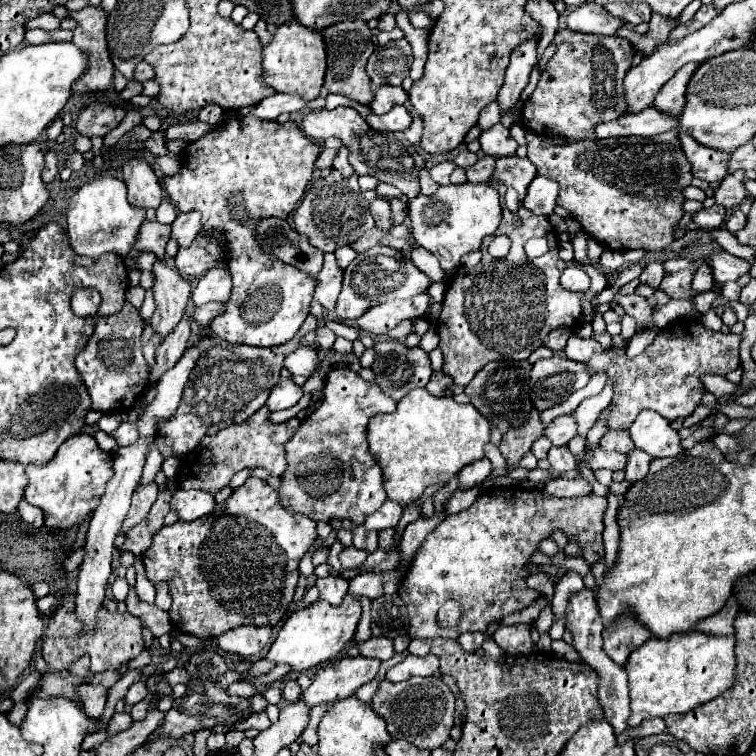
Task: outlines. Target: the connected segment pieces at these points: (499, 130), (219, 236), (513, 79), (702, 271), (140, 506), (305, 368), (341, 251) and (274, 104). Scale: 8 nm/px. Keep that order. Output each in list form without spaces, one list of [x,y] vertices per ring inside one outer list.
[[[496,123],[492,129],[484,131],[480,135],[480,143],[482,143],[482,151],[496,159],[514,155],[518,147],[518,143],[510,137],[510,131],[502,123]]]
[[[214,229],[210,235],[198,235],[190,247],[180,247],[174,261],[182,275],[202,277],[214,267],[228,269],[230,249],[226,247],[226,233]]]
[[[530,37],[512,51],[510,65],[506,69],[506,79],[498,93],[498,101],[502,101],[502,113],[514,107],[514,103],[520,99],[522,89],[528,85],[532,65],[536,63],[536,45],[538,37]]]
[[[702,263],[702,267],[694,273],[694,279],[692,279],[692,289],[694,293],[704,293],[712,287],[712,277],[710,277],[710,267],[706,263]]]
[[[156,481],[148,483],[148,485],[138,485],[134,489],[134,495],[132,495],[132,507],[124,519],[124,525],[122,525],[122,531],[128,531],[132,529],[134,525],[138,525],[150,511],[154,499],[158,495],[158,485]]]
[[[298,347],[294,353],[290,353],[284,361],[284,367],[292,373],[292,375],[304,375],[304,377],[310,377],[314,373],[314,363],[316,363],[316,357],[318,353],[310,347]]]
[[[350,246],[339,247],[335,251],[338,264],[343,268],[346,267],[356,258],[358,255]]]
[[[276,93],[272,97],[268,97],[266,101],[262,101],[260,105],[256,105],[250,115],[264,119],[264,121],[276,121],[276,117],[280,113],[294,113],[300,111],[308,105],[308,101],[304,97],[300,97],[298,93]]]

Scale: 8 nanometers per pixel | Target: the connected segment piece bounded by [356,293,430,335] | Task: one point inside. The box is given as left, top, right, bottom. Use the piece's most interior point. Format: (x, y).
(377, 321)

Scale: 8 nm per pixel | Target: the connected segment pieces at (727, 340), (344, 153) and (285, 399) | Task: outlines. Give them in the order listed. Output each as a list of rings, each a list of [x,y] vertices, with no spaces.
[[[682,321],[676,327],[662,329],[654,343],[634,359],[628,359],[626,355],[612,359],[608,351],[592,357],[592,361],[586,365],[590,373],[604,369],[608,377],[614,379],[614,409],[608,417],[608,427],[628,429],[630,421],[634,421],[640,409],[652,409],[670,421],[676,417],[688,417],[702,399],[704,387],[698,377],[702,373],[726,375],[728,371],[736,369],[740,365],[740,341],[742,335],[724,335],[720,331],[708,331],[698,321]]]
[[[342,147],[342,149],[338,151],[336,159],[334,159],[334,169],[338,169],[344,177],[352,177],[352,175],[354,175],[354,169],[352,169],[348,157],[350,157],[350,149],[348,149],[348,147]]]
[[[280,379],[274,389],[270,391],[270,397],[266,401],[266,407],[270,411],[280,411],[280,409],[288,409],[294,407],[302,397],[302,389],[292,383],[290,379]]]

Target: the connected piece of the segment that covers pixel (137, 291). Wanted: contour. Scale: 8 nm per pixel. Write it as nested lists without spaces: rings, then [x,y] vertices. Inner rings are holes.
[[[138,285],[138,287],[130,287],[128,291],[126,291],[126,299],[138,309],[138,307],[142,307],[142,301],[144,301],[144,289]]]

